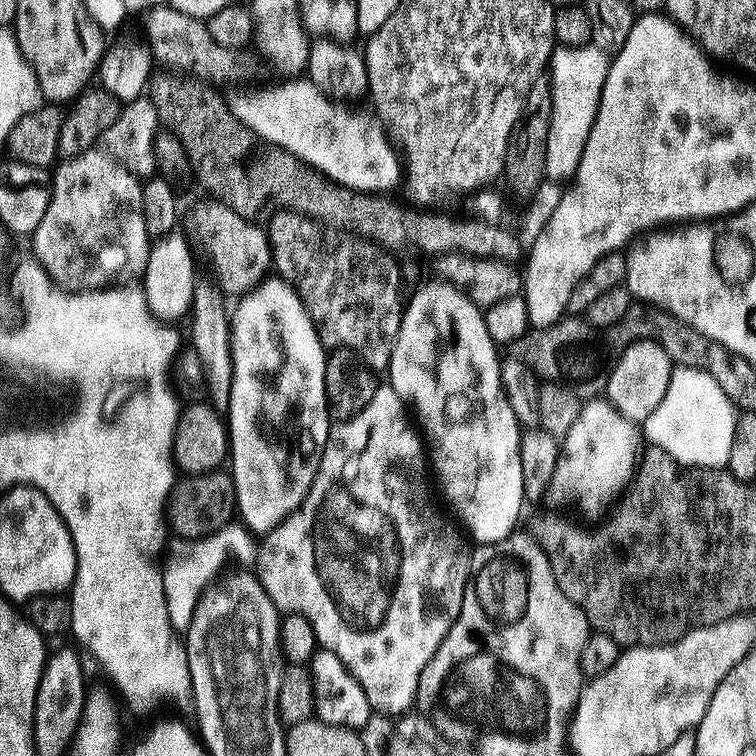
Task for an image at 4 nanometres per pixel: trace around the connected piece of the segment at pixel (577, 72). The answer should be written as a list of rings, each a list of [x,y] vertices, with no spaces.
[[[557,47],[550,61],[553,112],[549,124],[549,140],[544,159],[544,174],[550,181],[564,180],[575,176],[576,168],[584,153],[596,112],[600,108],[600,95],[608,77],[610,56],[603,48]]]

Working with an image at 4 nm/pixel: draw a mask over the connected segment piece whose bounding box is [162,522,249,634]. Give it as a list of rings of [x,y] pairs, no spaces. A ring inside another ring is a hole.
[[[229,523],[214,535],[203,536],[200,540],[176,538],[171,541],[166,552],[166,559],[162,564],[162,575],[168,621],[177,633],[179,631],[180,634],[187,633],[189,626],[192,625],[192,616],[196,612],[200,597],[203,596],[205,588],[209,587],[213,581],[211,579],[223,564],[227,550],[236,546],[240,548],[247,546],[249,533],[239,523],[236,523],[237,525],[235,523]],[[167,556],[168,561],[166,561]]]

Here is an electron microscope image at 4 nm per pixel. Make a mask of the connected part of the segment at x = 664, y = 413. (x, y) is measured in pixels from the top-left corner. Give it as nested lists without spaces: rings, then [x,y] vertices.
[[[677,367],[670,378],[670,386],[666,386],[666,394],[662,402],[658,402],[658,410],[650,414],[648,420],[643,421],[642,432],[648,436],[655,447],[666,450],[677,462],[685,466],[694,468],[724,468],[730,458],[732,443],[736,437],[736,422],[738,419],[738,409],[726,394],[722,394],[722,386],[710,378],[702,370],[693,368]]]

